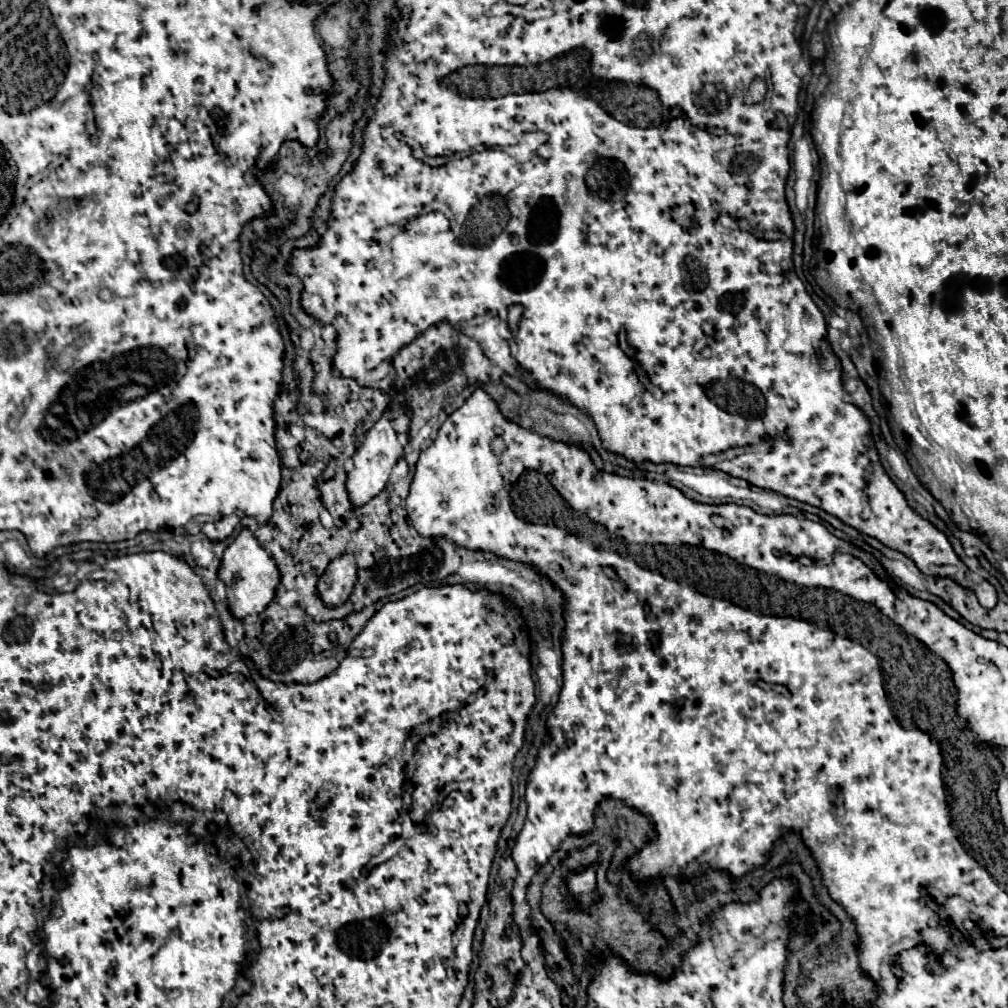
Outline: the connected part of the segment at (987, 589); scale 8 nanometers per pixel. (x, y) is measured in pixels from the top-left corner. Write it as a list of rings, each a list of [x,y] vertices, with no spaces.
[[[979,584],[979,586],[975,586],[973,588],[975,592],[977,592],[977,598],[979,598],[979,604],[983,606],[983,608],[993,608],[995,604],[997,604],[997,590],[995,590],[995,586],[993,584]]]

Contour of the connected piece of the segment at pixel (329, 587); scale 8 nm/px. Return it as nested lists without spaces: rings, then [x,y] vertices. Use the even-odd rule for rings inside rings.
[[[351,554],[333,560],[317,582],[317,592],[327,606],[341,606],[357,582],[357,564]]]

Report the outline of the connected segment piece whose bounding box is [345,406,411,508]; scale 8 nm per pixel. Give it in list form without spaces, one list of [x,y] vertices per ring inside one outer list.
[[[403,406],[403,416],[384,413],[381,420],[377,420],[367,434],[363,436],[361,446],[353,454],[353,466],[355,468],[351,472],[347,472],[347,480],[345,480],[345,490],[347,490],[349,502],[355,508],[367,504],[371,498],[375,498],[385,488],[385,482],[387,482],[395,462],[403,456],[403,448],[409,440],[409,434],[407,434],[409,420],[411,420],[411,412]]]

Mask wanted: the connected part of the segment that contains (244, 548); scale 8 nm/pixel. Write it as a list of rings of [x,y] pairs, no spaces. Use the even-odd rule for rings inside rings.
[[[243,528],[239,536],[231,542],[231,546],[227,546],[227,550],[223,552],[217,578],[227,588],[225,602],[229,612],[239,620],[251,614],[261,614],[265,606],[275,598],[275,588],[279,584],[279,572],[273,558],[257,544],[257,538],[247,528]]]

